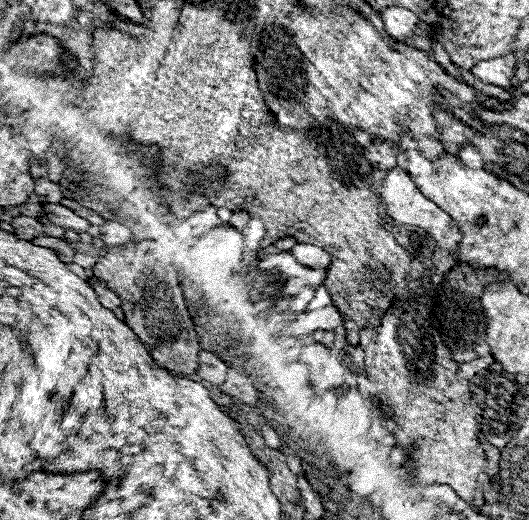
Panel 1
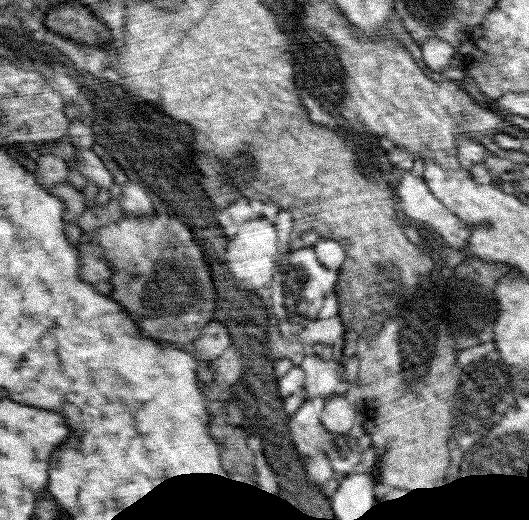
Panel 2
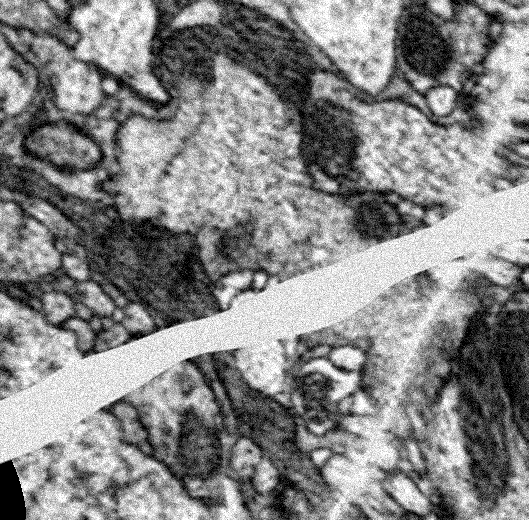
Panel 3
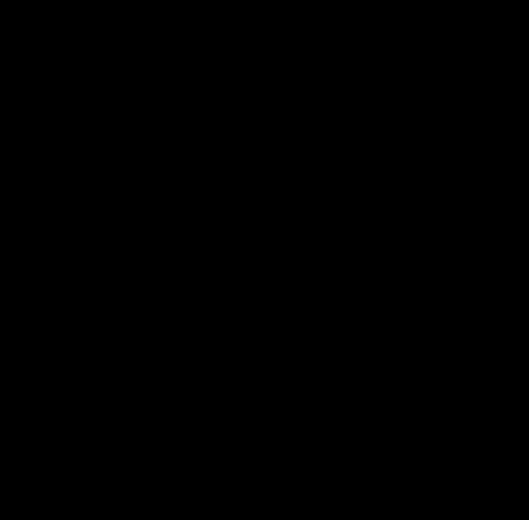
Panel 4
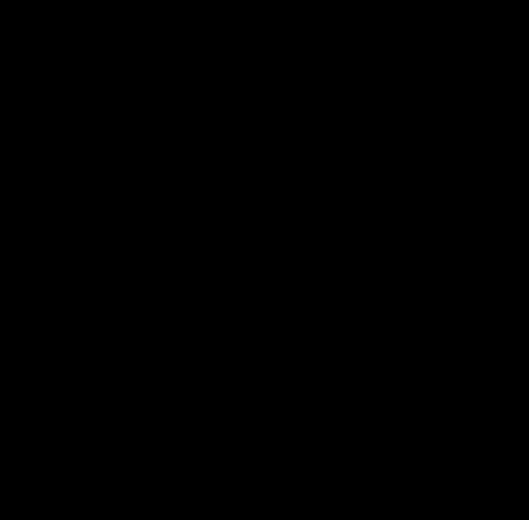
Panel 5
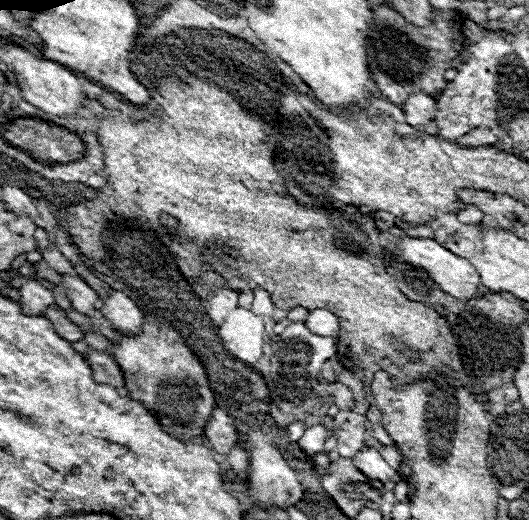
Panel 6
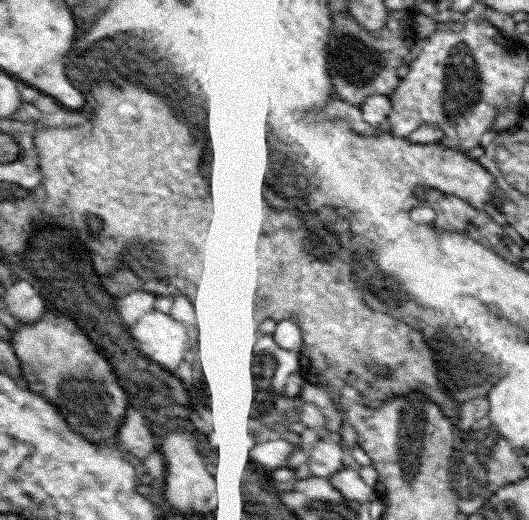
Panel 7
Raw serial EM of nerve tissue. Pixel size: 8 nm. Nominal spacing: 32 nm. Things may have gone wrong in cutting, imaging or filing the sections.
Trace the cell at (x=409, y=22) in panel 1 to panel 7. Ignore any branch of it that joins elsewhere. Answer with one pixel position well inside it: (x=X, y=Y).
(x=377, y=112)

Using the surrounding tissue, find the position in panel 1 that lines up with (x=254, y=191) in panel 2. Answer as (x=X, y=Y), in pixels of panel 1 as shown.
(x=224, y=201)

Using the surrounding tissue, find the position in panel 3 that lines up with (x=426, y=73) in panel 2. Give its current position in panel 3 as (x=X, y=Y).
(x=431, y=118)

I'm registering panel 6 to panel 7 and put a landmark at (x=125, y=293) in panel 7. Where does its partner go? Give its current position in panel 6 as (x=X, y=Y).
(x=213, y=295)

